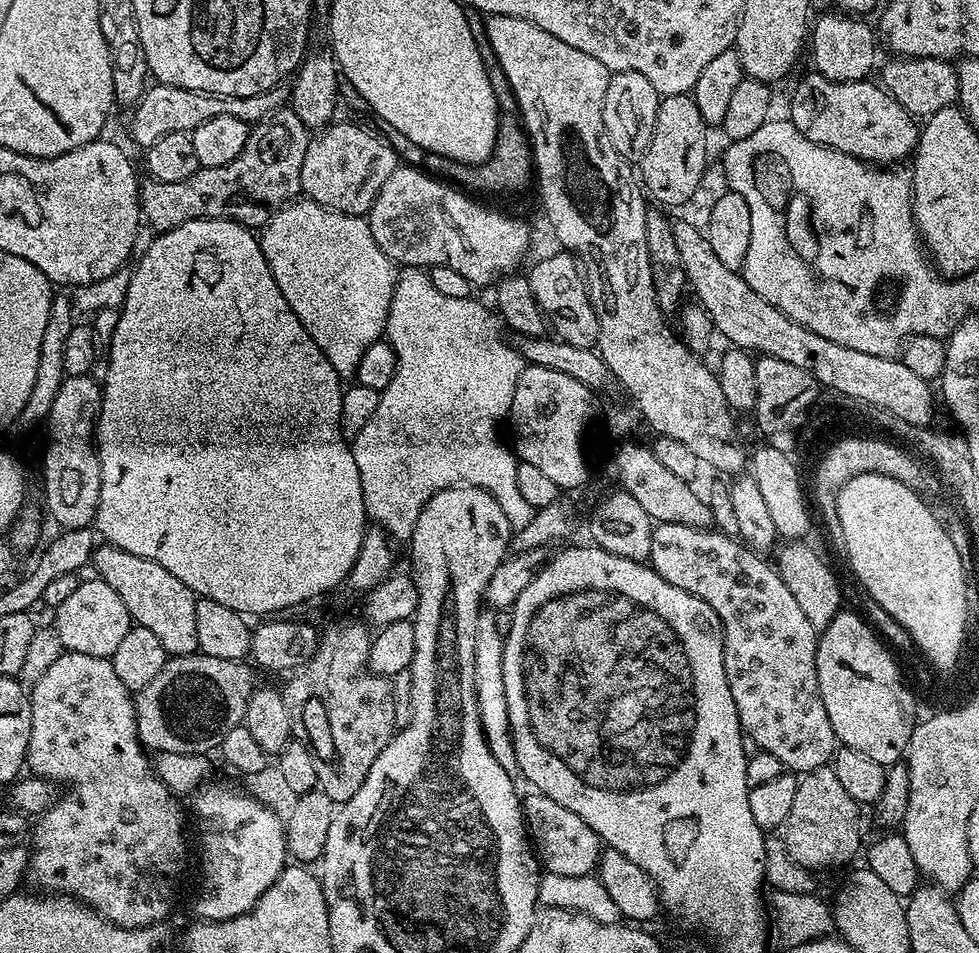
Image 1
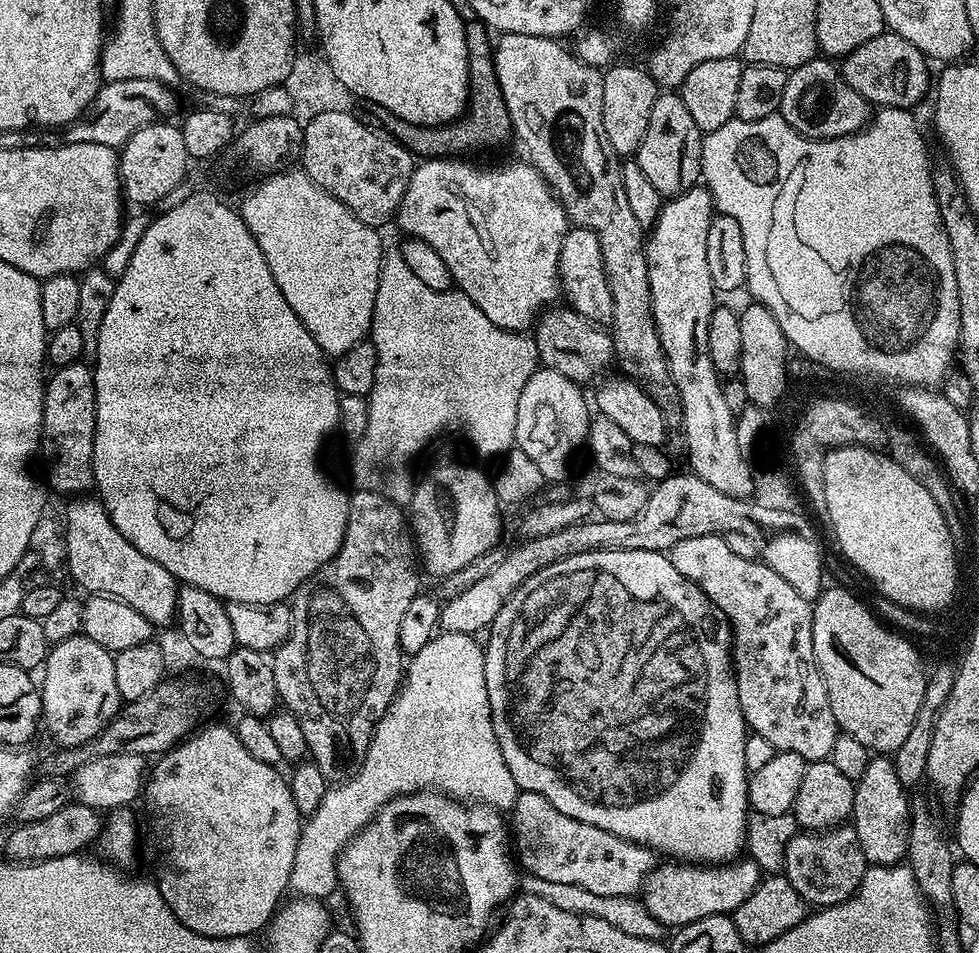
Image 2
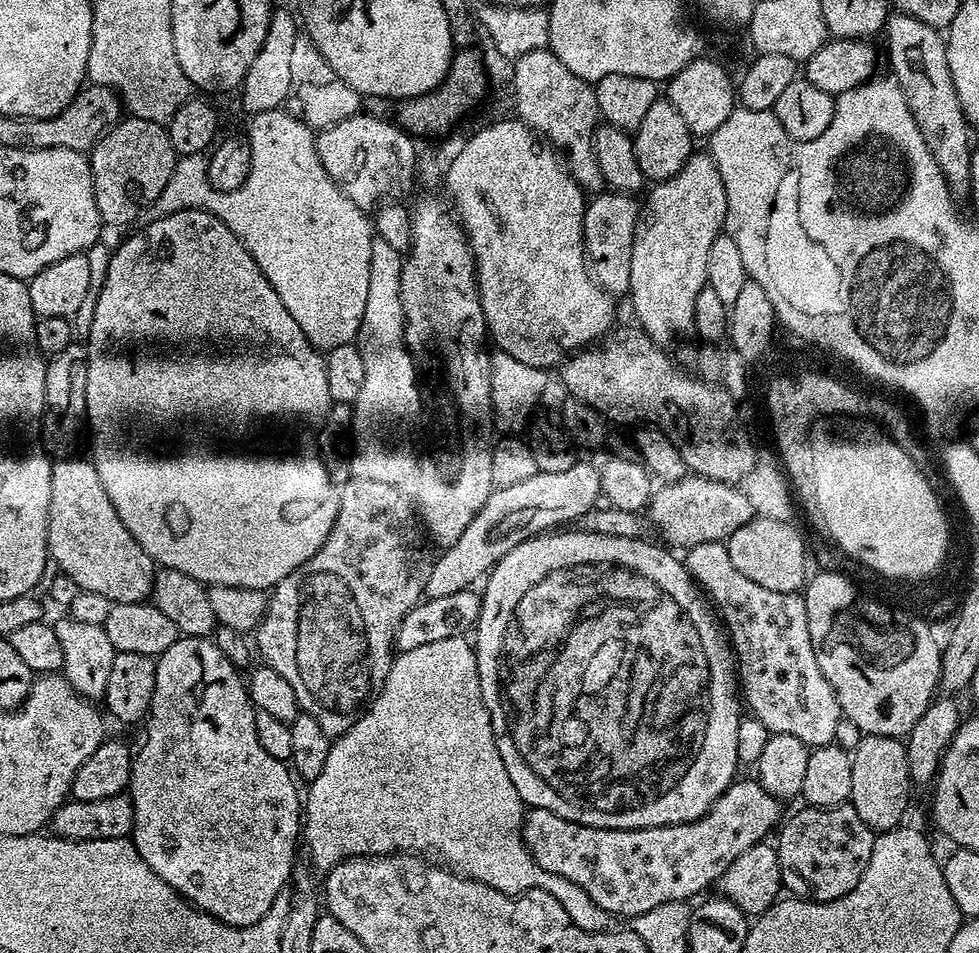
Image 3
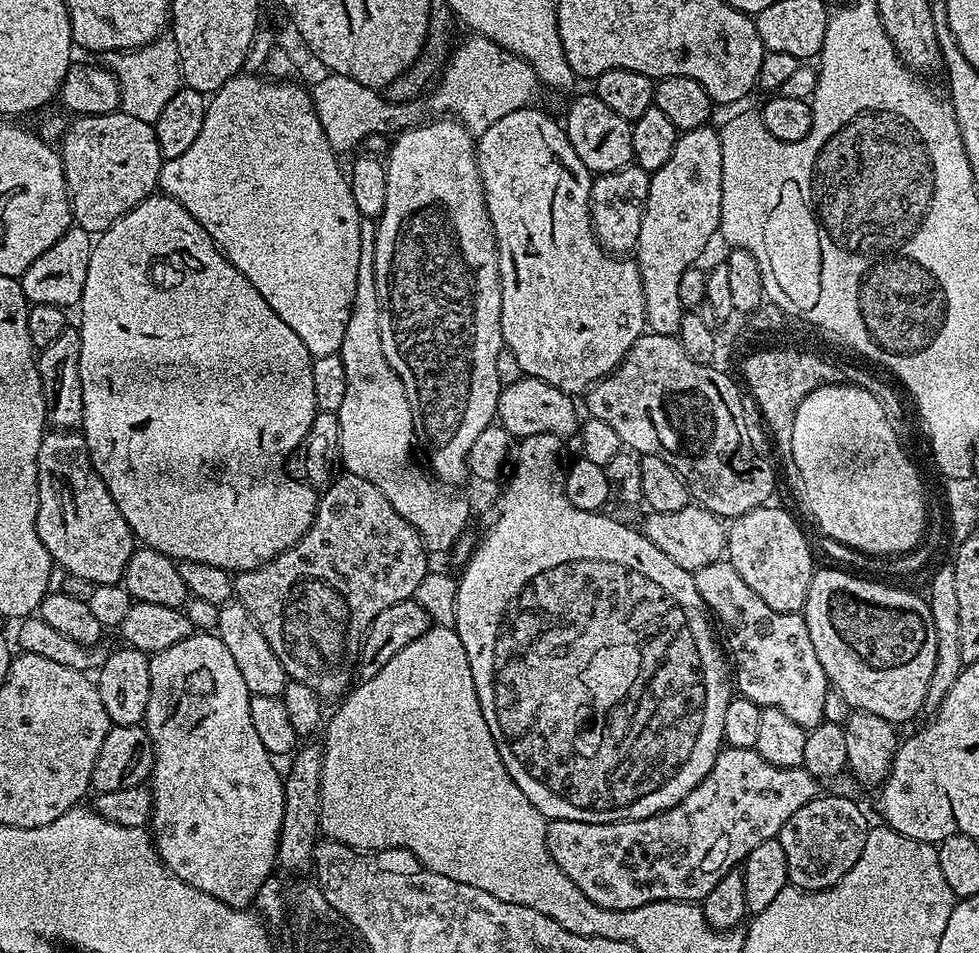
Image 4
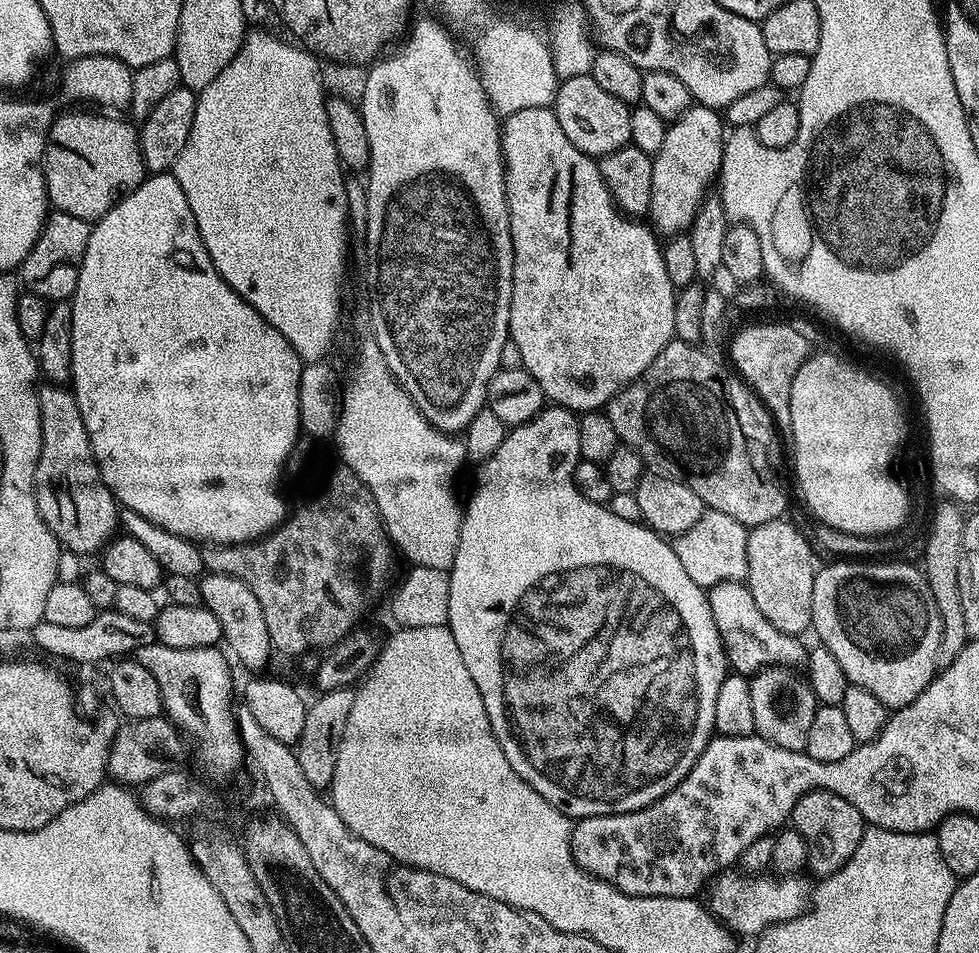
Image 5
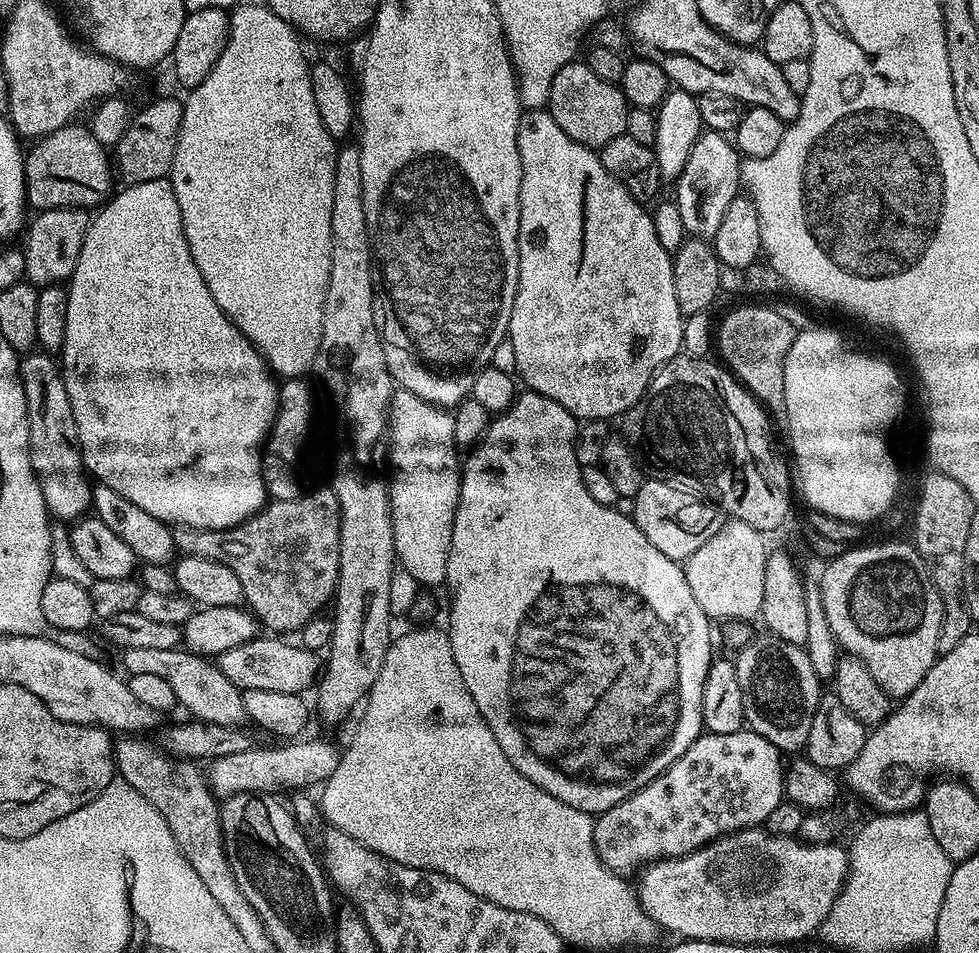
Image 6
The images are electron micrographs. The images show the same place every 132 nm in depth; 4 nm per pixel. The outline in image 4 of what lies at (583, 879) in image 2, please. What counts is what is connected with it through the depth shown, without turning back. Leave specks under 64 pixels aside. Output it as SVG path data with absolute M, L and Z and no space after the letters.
M728 746L717 754L710 774L706 774L706 778L702 778L702 782L698 782L698 786L694 790L690 790L690 794L686 794L686 798L682 798L682 802L675 804L673 808L667 808L665 812L660 812L657 816L650 818L619 820L613 824L550 820L546 830L546 846L550 850L550 858L554 858L554 862L562 870L562 874L566 874L566 878L570 878L570 882L574 882L574 886L578 886L578 890L582 890L582 894L586 894L586 898L590 898L590 902L594 902L606 910L614 910L615 912L634 910L638 906L646 906L650 902L658 902L659 900L702 902L706 898L706 894L710 894L710 890L714 890L714 886L718 886L718 882L722 882L722 878L727 872L733 871L738 862L743 862L752 853L754 846L762 846L762 842L777 839L782 826L786 825L786 820L818 796L816 788L818 788L818 781L803 766L799 768L770 766L770 762L766 762L758 755L755 747L736 749Z

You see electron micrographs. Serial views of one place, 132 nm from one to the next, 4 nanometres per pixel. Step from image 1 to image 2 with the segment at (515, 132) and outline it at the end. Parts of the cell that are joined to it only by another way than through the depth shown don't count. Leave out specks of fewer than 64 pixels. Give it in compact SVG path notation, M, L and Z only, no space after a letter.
M473 19L465 23L466 50L468 51L468 107L466 114L460 119L452 121L451 124L411 124L398 114L390 114L377 104L368 105L368 115L387 135L397 140L406 151L412 153L413 157L425 160L447 160L449 158L460 158L465 155L467 148L475 144L485 144L492 148L495 144L504 144L514 136L510 110L506 106L506 98L500 89L498 82L498 70L496 69L496 57L494 55L494 40L490 35L490 29L482 20Z

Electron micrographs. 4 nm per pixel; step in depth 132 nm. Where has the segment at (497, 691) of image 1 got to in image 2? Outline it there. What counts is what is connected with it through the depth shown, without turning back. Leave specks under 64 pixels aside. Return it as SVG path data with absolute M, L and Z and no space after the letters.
M440 632L429 644L422 646L422 650L415 652L409 664L407 661L400 691L388 707L387 714L372 731L372 741L364 761L347 780L333 783L322 802L318 802L318 810L303 821L288 883L289 889L297 897L323 901L324 896L337 891L336 857L379 814L381 806L389 804L395 796L435 790L453 798L467 798L478 804L487 804L497 810L512 809L518 789L494 734L490 698L486 694L484 649L481 641L476 640L479 639L475 635Z

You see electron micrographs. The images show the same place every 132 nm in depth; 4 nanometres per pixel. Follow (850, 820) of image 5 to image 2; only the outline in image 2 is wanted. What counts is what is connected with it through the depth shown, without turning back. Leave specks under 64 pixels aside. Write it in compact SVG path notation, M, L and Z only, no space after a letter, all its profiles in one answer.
M844 824L834 829L796 833L786 848L782 870L807 905L821 908L848 900L860 887L867 869L857 832L851 825Z

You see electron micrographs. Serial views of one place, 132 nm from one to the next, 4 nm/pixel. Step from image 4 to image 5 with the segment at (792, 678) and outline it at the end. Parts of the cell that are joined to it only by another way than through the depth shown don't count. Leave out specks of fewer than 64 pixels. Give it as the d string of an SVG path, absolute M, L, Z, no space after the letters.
M739 580L722 581L707 589L708 601L710 602L710 614L714 614L714 626L718 626L718 634L724 643L724 652L728 656L728 667L733 673L751 678L757 672L764 668L790 668L795 669L796 664L803 665L806 660L806 647L799 635L792 635L790 633L783 633L778 630L777 626L769 621L758 610L758 605L754 602L754 597L748 588L747 583Z

